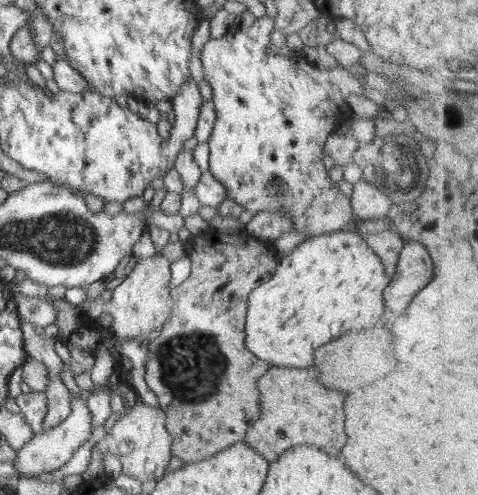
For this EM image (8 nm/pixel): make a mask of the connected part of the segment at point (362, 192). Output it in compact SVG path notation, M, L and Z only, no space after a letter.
M360 181L351 196L351 207L356 220L373 223L391 216L392 200L376 186Z

